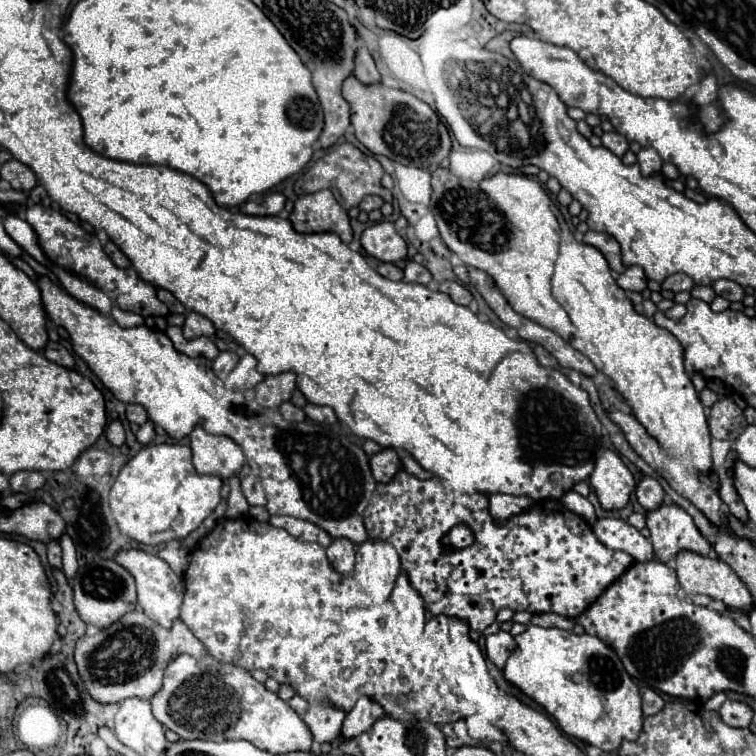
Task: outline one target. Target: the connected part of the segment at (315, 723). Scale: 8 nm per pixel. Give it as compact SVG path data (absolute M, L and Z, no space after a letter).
M310 702L308 712L302 716L302 720L308 724L314 740L320 744L332 742L340 736L344 718L346 718L344 710L336 710L328 704L318 704L318 702Z

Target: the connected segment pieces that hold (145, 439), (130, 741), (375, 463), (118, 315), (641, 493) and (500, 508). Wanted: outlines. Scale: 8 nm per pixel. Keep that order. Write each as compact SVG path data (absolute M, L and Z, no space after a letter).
M152 422L142 424L140 430L136 432L136 438L138 438L138 442L142 442L142 444L150 444L150 442L154 440L154 436L156 436L156 432L154 432L154 424L152 424Z
M128 698L120 704L114 732L124 746L138 754L160 754L168 746L168 740L164 738L164 726L152 716L150 702L140 698Z
M386 448L384 452L380 452L378 456L370 458L370 466L372 466L372 474L376 478L376 482L384 484L390 482L398 470L400 470L400 458L392 448Z
M112 308L112 318L122 326L122 328L134 328L134 326L142 326L144 324L144 318L140 316L140 314L128 314L128 312L124 312L124 310L120 310L120 308Z
M642 478L636 486L636 498L638 502L646 508L646 510L654 510L656 506L662 504L664 498L664 490L660 486L660 482L656 478Z
M508 494L490 496L490 514L496 522L504 522L512 514L528 510L530 506L532 506L532 500L528 496L508 496Z

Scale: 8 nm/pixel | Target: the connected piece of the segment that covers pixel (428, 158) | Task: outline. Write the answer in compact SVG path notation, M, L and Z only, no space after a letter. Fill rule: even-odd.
M350 74L342 84L342 96L350 104L350 122L354 126L354 136L372 154L388 156L394 162L416 166L424 170L438 168L450 152L450 134L442 124L436 110L416 96L386 88L382 84L362 84L354 74Z

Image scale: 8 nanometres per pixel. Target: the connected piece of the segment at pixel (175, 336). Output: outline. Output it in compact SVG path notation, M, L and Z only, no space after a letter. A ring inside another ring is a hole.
M168 326L166 334L168 334L168 338L172 340L174 348L176 348L178 352L190 356L190 358L204 356L204 358L214 360L214 358L218 356L218 348L214 346L212 338L204 338L204 336L200 336L200 338L186 340L186 338L182 336L182 328L180 328L180 326Z

